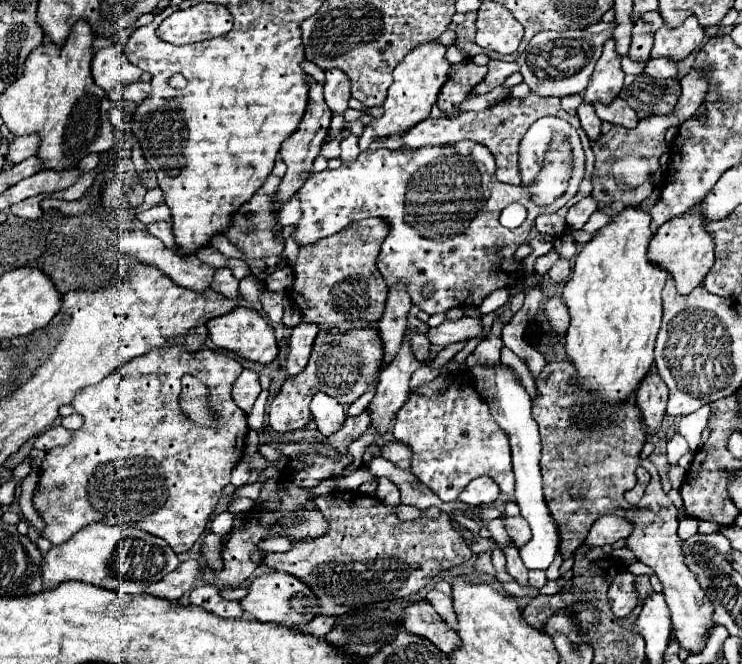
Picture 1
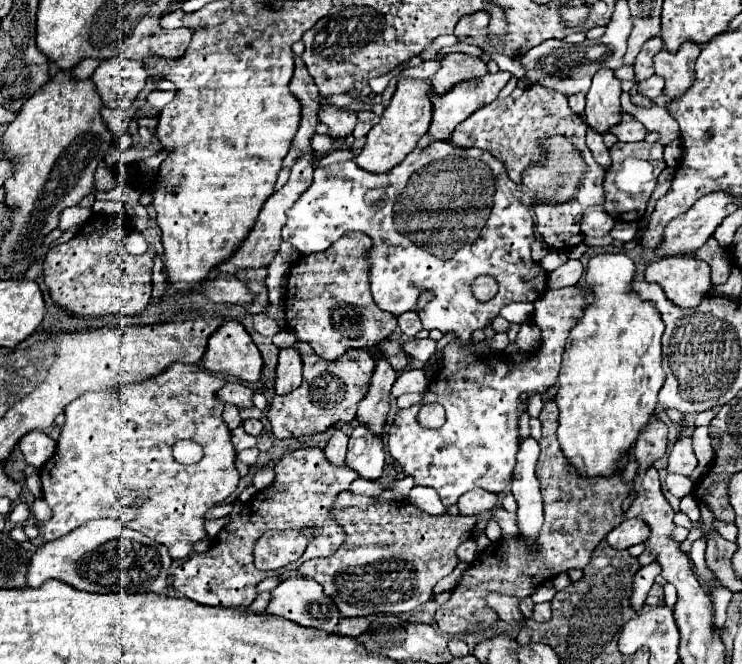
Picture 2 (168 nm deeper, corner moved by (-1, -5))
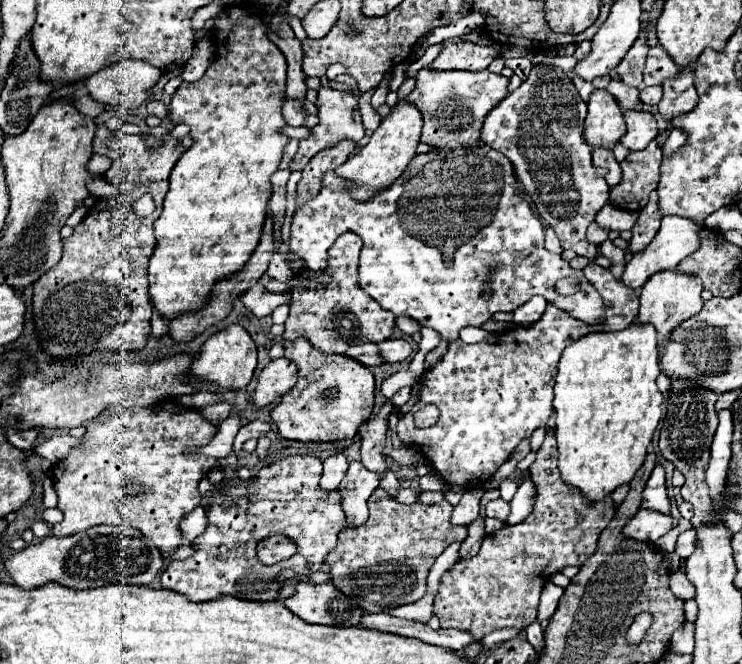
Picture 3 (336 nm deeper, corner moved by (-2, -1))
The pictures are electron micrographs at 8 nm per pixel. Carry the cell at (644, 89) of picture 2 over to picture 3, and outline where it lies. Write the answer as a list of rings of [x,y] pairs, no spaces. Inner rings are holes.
[[[646,86],[642,92],[640,92],[640,100],[644,104],[658,104],[662,98],[662,88],[660,86]]]

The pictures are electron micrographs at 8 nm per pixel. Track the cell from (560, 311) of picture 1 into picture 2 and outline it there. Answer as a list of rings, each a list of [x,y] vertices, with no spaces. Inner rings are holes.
[[[581,286],[549,290],[541,298],[537,298],[535,324],[541,328],[541,344],[535,348],[535,354],[519,364],[511,362],[505,354],[465,352],[465,344],[461,340],[449,342],[443,352],[443,366],[437,370],[435,378],[429,382],[429,388],[423,392],[423,400],[413,408],[399,410],[395,422],[389,426],[389,452],[401,464],[403,472],[413,476],[415,484],[435,488],[445,506],[457,504],[459,496],[469,492],[471,488],[485,488],[495,494],[507,490],[515,466],[515,454],[519,450],[519,416],[527,410],[527,402],[523,402],[519,396],[527,394],[527,398],[531,398],[533,394],[543,394],[557,382],[567,336],[571,328],[581,320],[583,310],[591,302],[593,294]],[[429,402],[439,402],[447,412],[447,422],[439,430],[427,430],[417,422],[419,408]]]

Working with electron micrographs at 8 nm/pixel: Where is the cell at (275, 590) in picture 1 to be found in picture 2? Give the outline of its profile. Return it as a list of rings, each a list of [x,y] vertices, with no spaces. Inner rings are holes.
[[[293,576],[293,578],[283,580],[271,594],[273,594],[273,600],[271,600],[269,608],[267,608],[267,614],[287,618],[291,622],[297,622],[299,626],[319,628],[319,630],[325,630],[325,632],[337,632],[337,624],[339,624],[339,620],[343,616],[337,610],[335,602],[323,592],[323,586],[317,584],[315,580]]]

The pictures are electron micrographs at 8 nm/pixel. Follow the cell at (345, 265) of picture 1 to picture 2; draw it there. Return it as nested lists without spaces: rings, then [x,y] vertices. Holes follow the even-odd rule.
[[[361,232],[343,234],[329,250],[299,258],[289,272],[285,292],[285,320],[301,342],[313,346],[325,360],[337,360],[351,348],[371,348],[389,338],[397,318],[385,314],[369,292],[369,238]]]

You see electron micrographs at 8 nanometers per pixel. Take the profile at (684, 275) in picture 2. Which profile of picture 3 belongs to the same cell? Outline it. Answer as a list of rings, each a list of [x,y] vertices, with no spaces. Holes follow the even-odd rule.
[[[662,270],[658,274],[652,274],[640,290],[638,322],[654,324],[660,336],[660,344],[664,344],[668,340],[668,334],[678,326],[678,322],[702,310],[700,292],[702,292],[702,280],[694,278],[694,274],[682,274],[678,270]]]

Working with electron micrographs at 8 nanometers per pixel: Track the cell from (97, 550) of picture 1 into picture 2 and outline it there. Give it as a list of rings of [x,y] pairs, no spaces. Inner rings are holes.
[[[93,520],[87,522],[85,526],[79,526],[73,530],[69,536],[45,542],[37,548],[37,552],[29,560],[29,570],[27,570],[27,586],[39,588],[45,580],[55,578],[61,580],[77,590],[83,592],[163,592],[167,588],[169,580],[169,566],[171,558],[165,546],[153,542],[145,534],[131,530],[123,526],[117,520]]]

